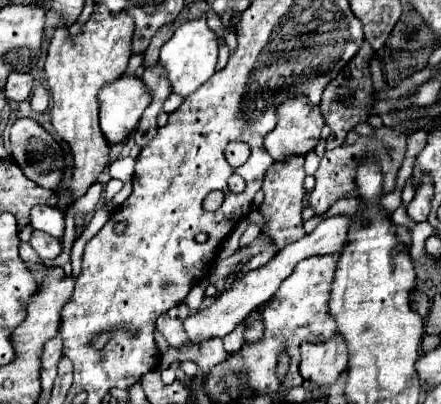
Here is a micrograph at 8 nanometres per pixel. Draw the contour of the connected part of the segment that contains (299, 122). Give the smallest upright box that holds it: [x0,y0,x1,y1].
[265,96,323,160]

